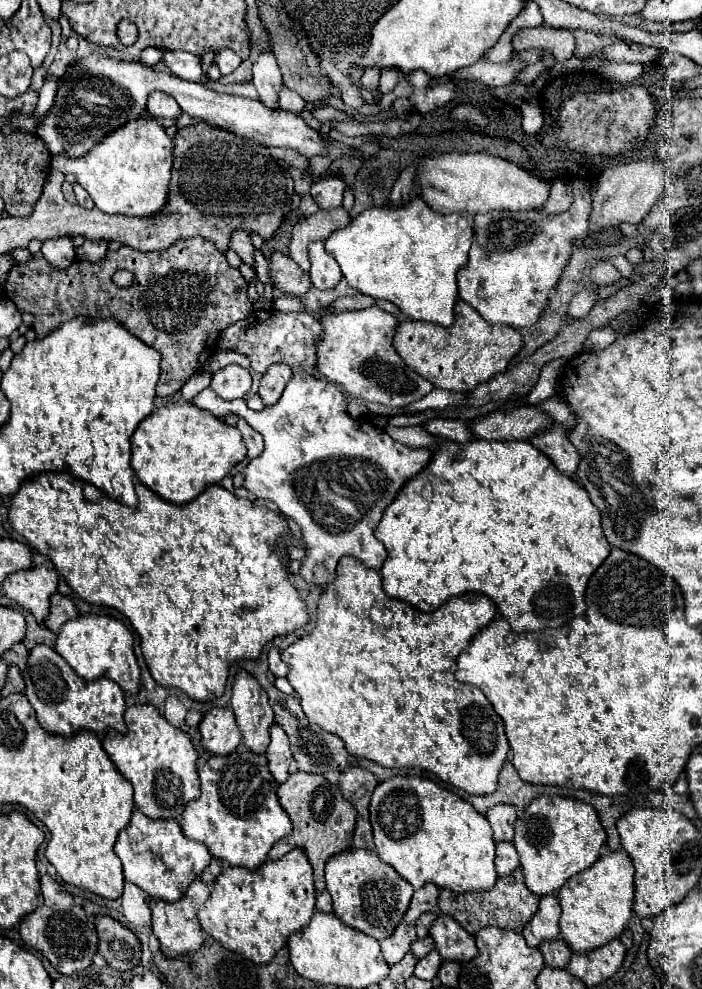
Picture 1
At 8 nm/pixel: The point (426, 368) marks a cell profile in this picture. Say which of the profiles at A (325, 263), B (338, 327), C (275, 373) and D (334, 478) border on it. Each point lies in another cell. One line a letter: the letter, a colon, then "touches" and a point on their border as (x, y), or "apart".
A: apart
B: touches (404, 361)
C: apart
D: apart

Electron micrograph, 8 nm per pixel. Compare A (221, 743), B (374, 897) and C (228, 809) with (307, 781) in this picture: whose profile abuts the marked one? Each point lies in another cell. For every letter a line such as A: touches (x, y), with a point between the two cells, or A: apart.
A: apart
B: touches (326, 863)
C: touches (287, 815)

